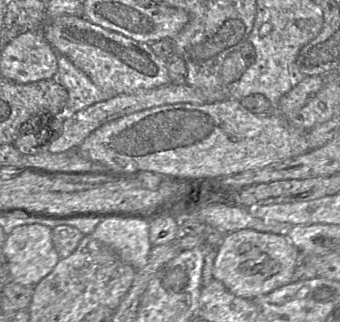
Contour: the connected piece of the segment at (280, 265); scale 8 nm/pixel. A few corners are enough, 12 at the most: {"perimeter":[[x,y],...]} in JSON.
{"perimeter":[[223,236],[213,279],[253,299],[292,282],[301,253],[286,236]]}

